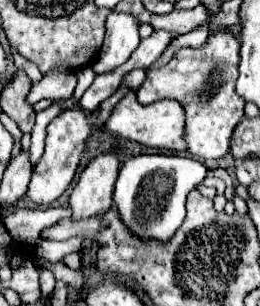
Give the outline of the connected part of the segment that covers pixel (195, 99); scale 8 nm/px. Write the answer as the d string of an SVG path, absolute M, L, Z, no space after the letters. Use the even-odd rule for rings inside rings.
M216 30L200 48L180 48L172 60L160 68L148 68L142 88L136 92L140 104L152 104L162 98L174 98L186 112L186 144L192 156L218 160L230 148L230 136L244 118L244 98L234 90L238 78L240 42L228 30Z

